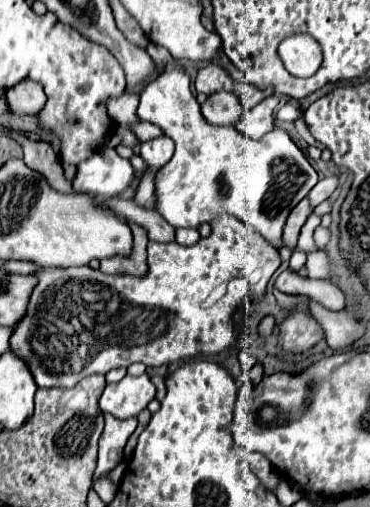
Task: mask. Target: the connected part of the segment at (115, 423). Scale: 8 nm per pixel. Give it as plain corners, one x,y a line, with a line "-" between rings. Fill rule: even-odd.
110,413
106,415
106,427
104,427
102,437
100,437
98,467
96,467
94,477
100,477
102,473
114,469
120,463
124,445
128,441
128,437
134,433
136,427
138,427
136,417
132,417
128,421
120,421
118,417
112,417

